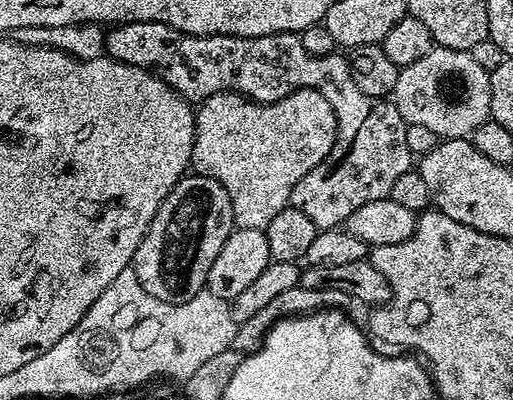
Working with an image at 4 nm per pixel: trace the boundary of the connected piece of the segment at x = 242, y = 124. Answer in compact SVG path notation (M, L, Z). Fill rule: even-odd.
M312 87L289 93L276 103L255 103L234 91L218 91L198 104L195 111L191 167L194 174L217 181L225 193L229 193L236 228L266 231L269 221L290 204L293 189L298 187L301 177L321 165L329 149L333 149L336 137L337 117L333 113L333 105L329 105L322 93Z

